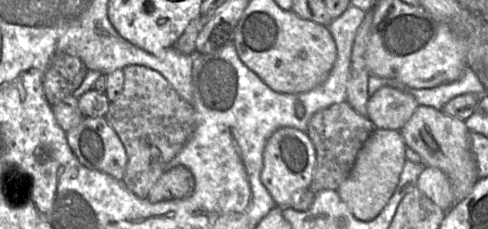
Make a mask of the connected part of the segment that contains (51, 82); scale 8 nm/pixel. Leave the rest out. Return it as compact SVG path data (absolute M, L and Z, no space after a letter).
M68 54L56 56L43 76L44 94L52 106L72 93L81 85L88 70L78 57Z

